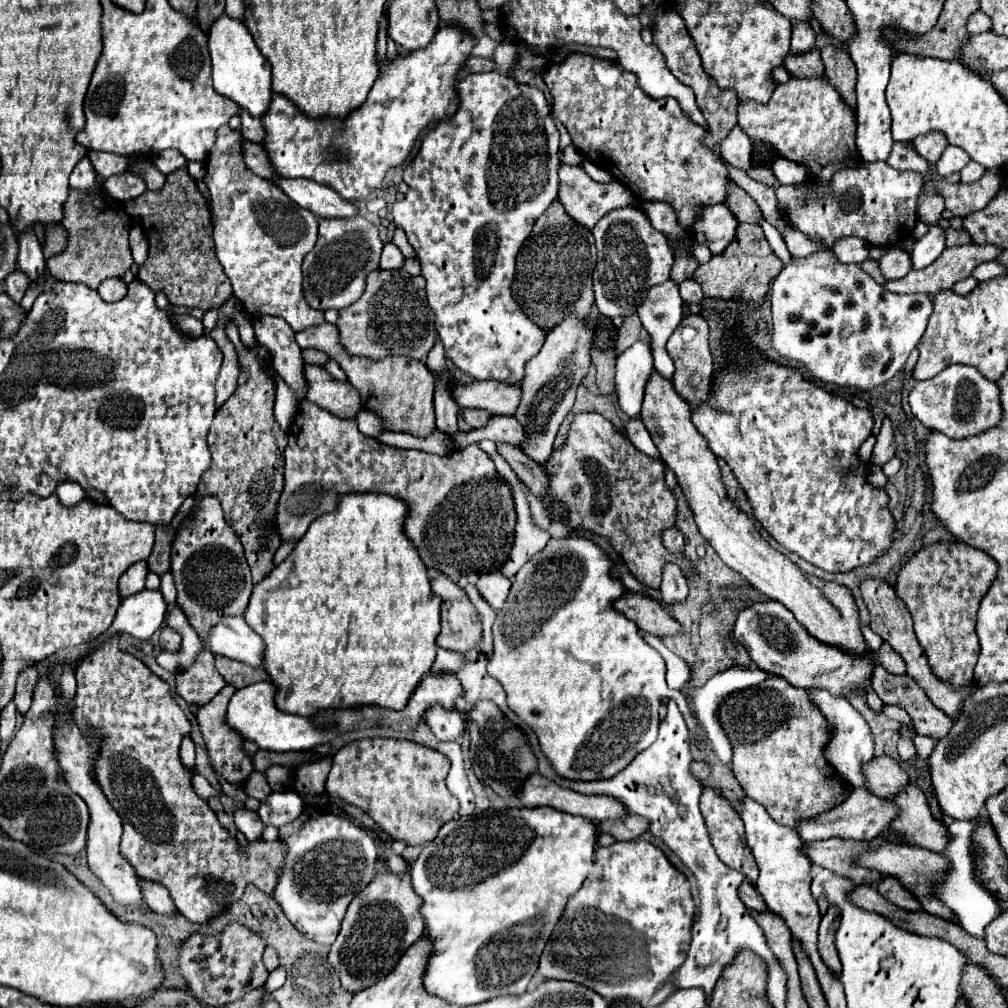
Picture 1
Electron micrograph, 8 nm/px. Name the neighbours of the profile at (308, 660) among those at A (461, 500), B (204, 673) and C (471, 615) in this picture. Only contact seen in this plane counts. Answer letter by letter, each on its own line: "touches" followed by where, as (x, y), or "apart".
A: touches (374, 493)
B: apart
C: touches (440, 611)

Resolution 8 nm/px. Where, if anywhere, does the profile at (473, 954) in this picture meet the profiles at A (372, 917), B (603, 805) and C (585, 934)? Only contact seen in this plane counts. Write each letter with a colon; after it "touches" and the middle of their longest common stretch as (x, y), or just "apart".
A: touches (421, 902)
B: touches (558, 810)
C: touches (563, 910)

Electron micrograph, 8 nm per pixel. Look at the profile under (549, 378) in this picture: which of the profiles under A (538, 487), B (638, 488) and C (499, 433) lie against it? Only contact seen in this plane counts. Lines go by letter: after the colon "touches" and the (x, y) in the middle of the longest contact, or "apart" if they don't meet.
A: touches (529, 456)
B: touches (548, 457)
C: touches (521, 427)

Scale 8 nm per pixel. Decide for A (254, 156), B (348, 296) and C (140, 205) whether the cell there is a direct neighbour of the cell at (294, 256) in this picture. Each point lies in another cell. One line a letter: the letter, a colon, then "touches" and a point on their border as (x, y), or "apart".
A: touches (248, 167)
B: touches (302, 272)
C: touches (214, 251)

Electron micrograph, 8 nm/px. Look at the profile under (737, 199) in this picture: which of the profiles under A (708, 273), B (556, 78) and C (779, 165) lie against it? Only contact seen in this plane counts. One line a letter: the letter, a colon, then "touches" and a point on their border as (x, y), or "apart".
A: touches (749, 222)
B: touches (725, 191)
C: apart

